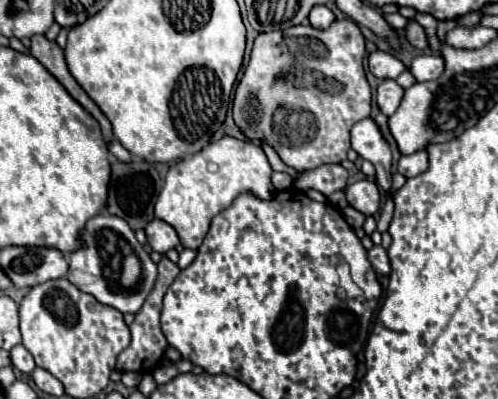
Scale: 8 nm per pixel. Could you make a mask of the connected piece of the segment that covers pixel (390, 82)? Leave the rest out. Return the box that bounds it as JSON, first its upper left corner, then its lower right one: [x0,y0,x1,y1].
[376,79,404,117]

